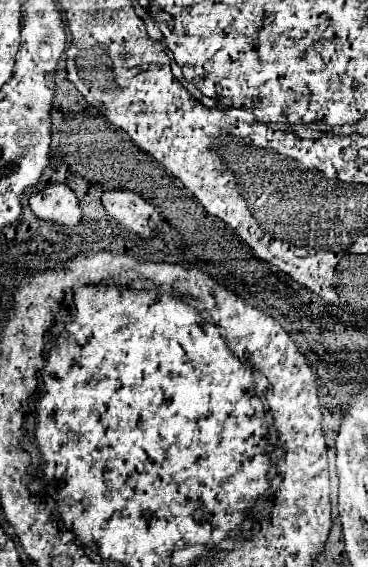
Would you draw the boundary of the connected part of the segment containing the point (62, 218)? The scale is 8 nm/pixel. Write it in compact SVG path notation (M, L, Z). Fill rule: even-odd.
M50 183L42 191L30 195L30 209L36 217L44 221L52 221L58 225L78 225L82 219L82 211L74 191L64 183Z

